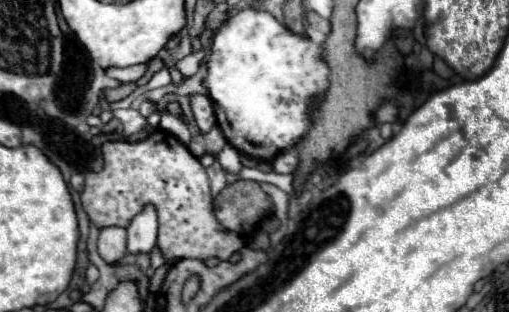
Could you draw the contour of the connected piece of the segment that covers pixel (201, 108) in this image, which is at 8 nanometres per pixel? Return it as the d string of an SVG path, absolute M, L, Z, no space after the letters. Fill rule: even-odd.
M194 95L192 97L192 111L194 111L196 123L202 129L202 133L208 133L212 129L214 121L216 121L216 115L214 115L214 107L212 107L210 97Z

